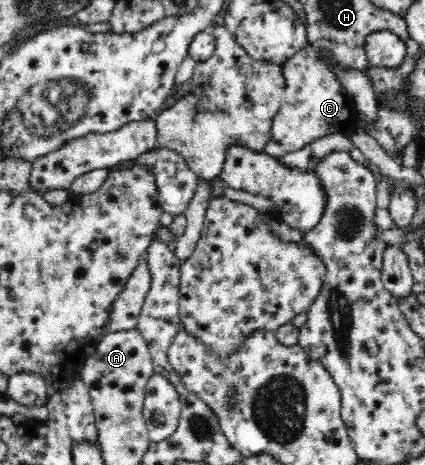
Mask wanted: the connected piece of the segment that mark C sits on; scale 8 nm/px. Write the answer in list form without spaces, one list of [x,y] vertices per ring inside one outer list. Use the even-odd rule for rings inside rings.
[[[307,45],[281,65],[284,77],[282,104],[271,125],[271,141],[265,153],[277,158],[300,150],[322,137],[351,135],[361,126],[352,98],[336,80],[328,65],[317,57],[317,49]]]

